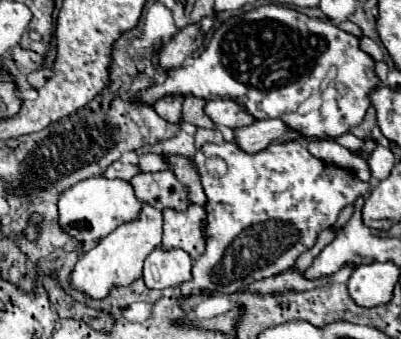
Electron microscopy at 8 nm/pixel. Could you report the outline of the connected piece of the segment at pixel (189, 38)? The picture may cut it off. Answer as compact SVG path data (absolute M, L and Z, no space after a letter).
M189 25L185 29L181 29L159 53L159 67L163 71L181 67L185 63L185 59L195 53L203 43L203 35L199 31L197 25Z

